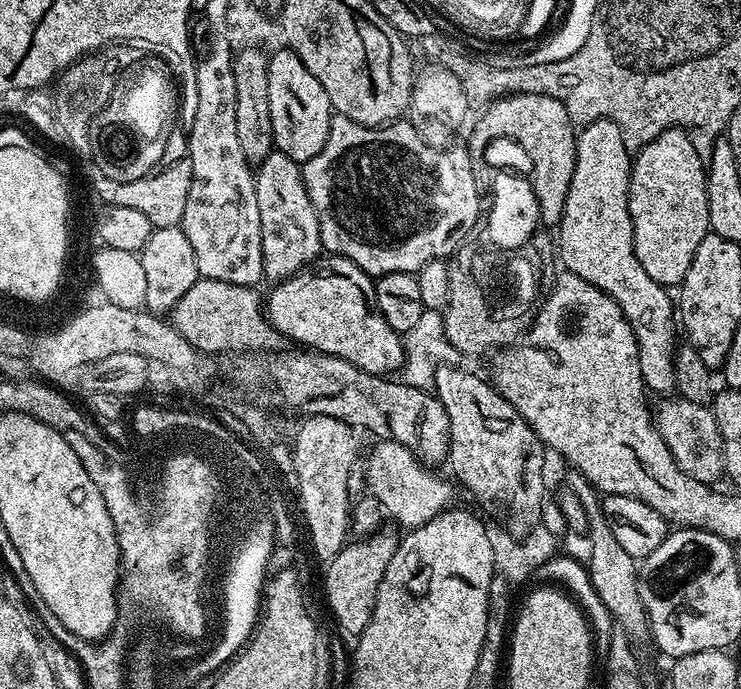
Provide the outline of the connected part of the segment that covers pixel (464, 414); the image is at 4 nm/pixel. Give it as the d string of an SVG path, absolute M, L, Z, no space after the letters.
M445 366L437 367L435 369L436 385L434 395L437 400L442 402L442 406L448 415L448 458L446 461L447 467L452 467L452 472L461 480L462 483L468 487L468 492L472 496L477 496L484 504L493 504L496 508L504 508L504 512L508 515L507 527L515 530L514 528L524 528L523 530L531 530L540 523L540 510L541 503L546 496L546 487L542 480L542 464L546 461L546 449L544 443L539 440L534 434L534 430L528 425L526 421L518 414L518 410L514 410L514 406L510 406L510 402L506 402L506 398L502 398L502 394L497 392L492 387L487 379L484 380L480 376L475 376L472 372L467 372L463 366Z

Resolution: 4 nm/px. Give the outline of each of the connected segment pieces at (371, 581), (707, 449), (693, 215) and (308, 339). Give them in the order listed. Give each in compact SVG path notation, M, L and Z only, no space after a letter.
M381 530L372 536L345 543L344 549L333 560L327 561L328 573L324 576L324 596L328 599L328 608L332 611L337 626L346 635L352 636L351 638L359 637L360 633L366 630L370 614L374 610L382 574L386 574L386 566L390 566L390 558L394 558L398 536L397 533L388 531Z
M683 398L661 400L664 401L654 408L656 429L662 434L670 454L674 454L674 462L678 462L678 466L687 476L700 480L703 484L712 484L719 476L723 477L724 443L711 407L695 404Z
M680 126L665 127L663 132L639 152L635 153L632 162L632 177L628 183L628 205L630 218L634 226L634 254L638 254L638 262L642 262L642 270L654 278L654 282L665 286L678 286L686 278L686 270L690 270L690 262L694 262L694 254L702 238L710 235L708 226L708 195L706 186L706 160L696 149L696 144L687 136L689 134Z
M325 255L273 288L276 289L266 296L268 320L289 341L297 340L297 345L305 349L342 358L371 376L388 378L401 371L401 333L395 332L378 310L373 277L354 266L350 258Z

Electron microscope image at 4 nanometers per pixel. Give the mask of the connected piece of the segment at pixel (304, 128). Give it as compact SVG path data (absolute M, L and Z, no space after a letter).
M280 46L276 53L273 51L269 55L268 69L270 70L270 122L274 122L275 151L286 154L297 162L314 158L314 154L318 154L318 150L322 150L326 142L334 115L330 98L326 90L322 90L322 82L318 82L318 78L314 78L314 74L306 70L302 58L298 58L298 54L294 54L287 46Z

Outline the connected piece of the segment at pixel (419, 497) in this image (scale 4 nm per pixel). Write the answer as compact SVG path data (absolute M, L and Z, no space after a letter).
M380 440L376 444L364 468L365 489L370 496L378 498L391 521L393 519L403 529L411 530L433 520L453 503L449 482L434 473L437 471L429 470L412 451L393 440Z

